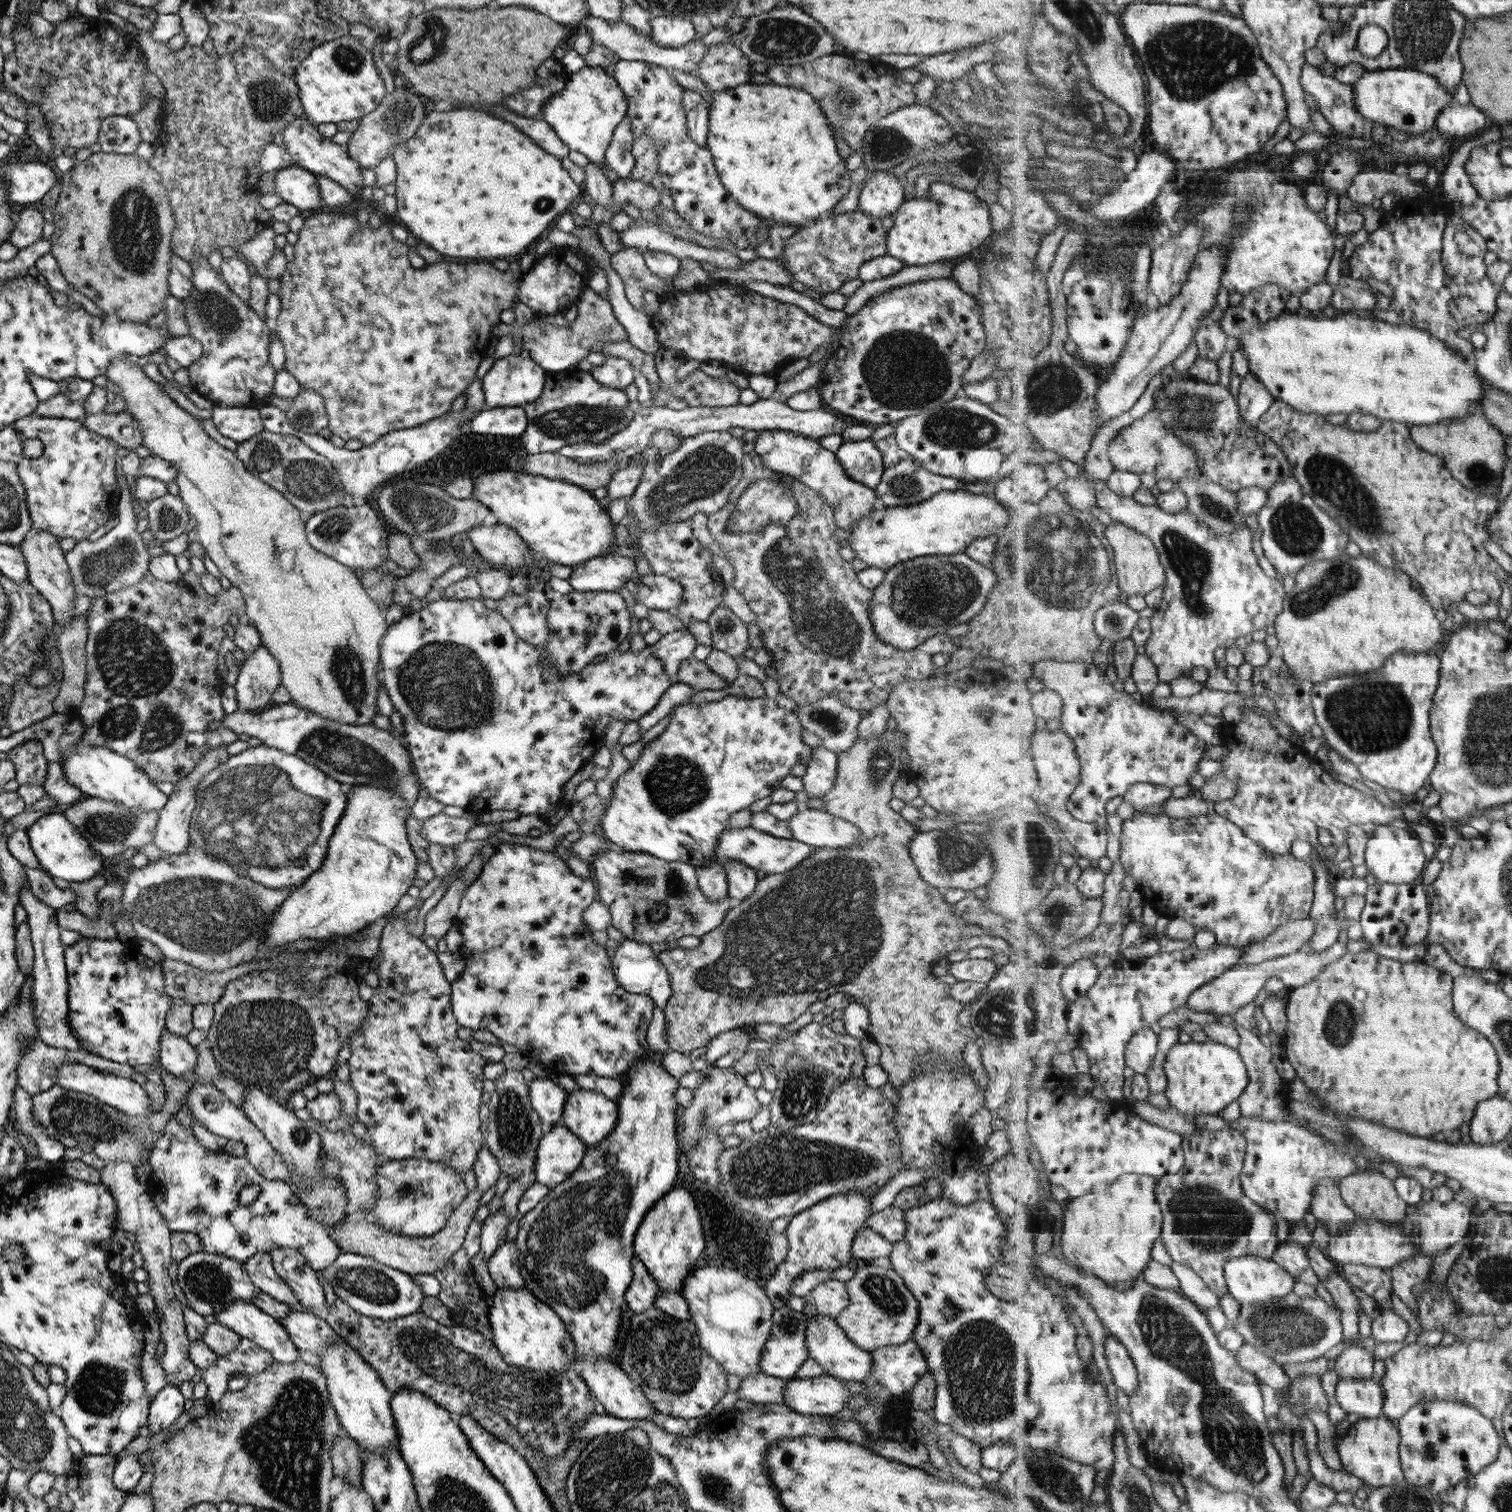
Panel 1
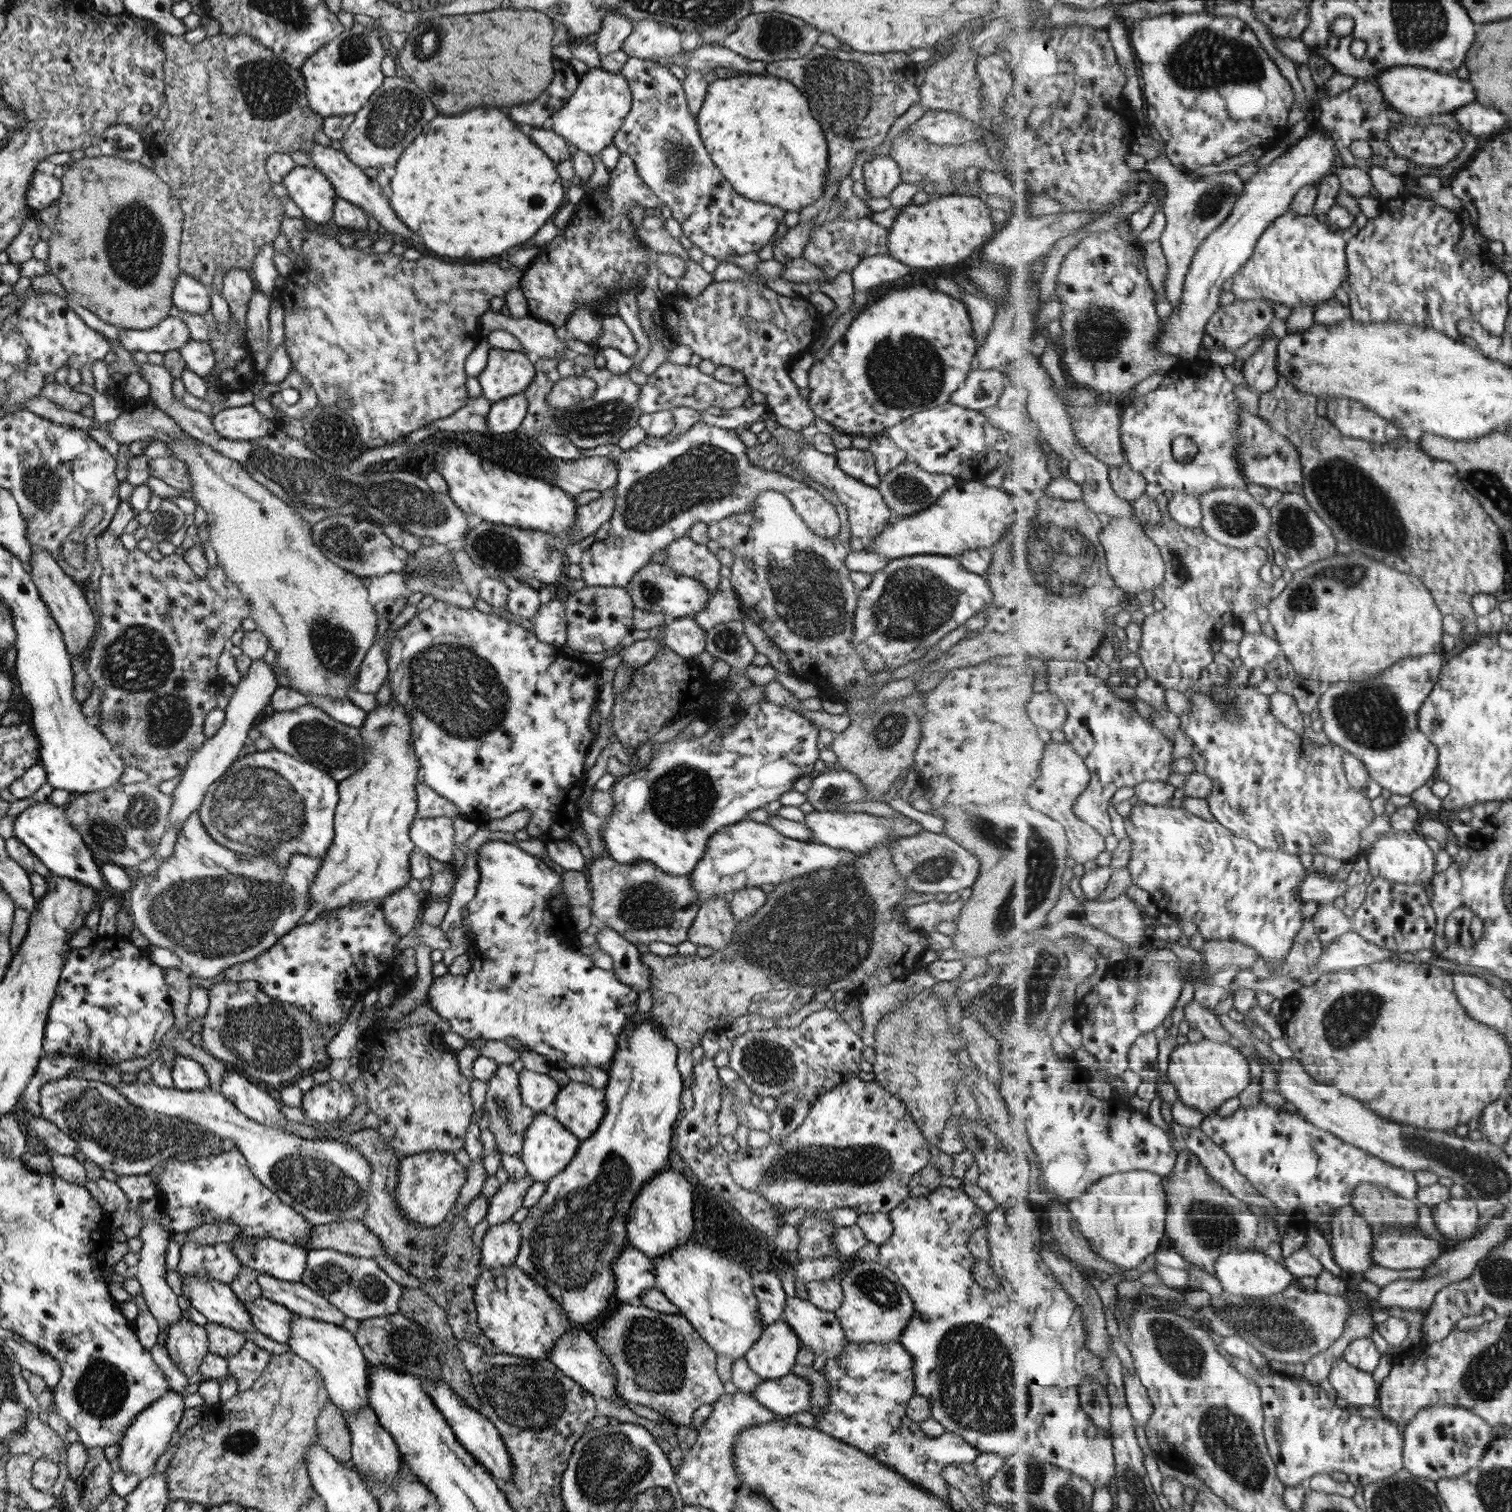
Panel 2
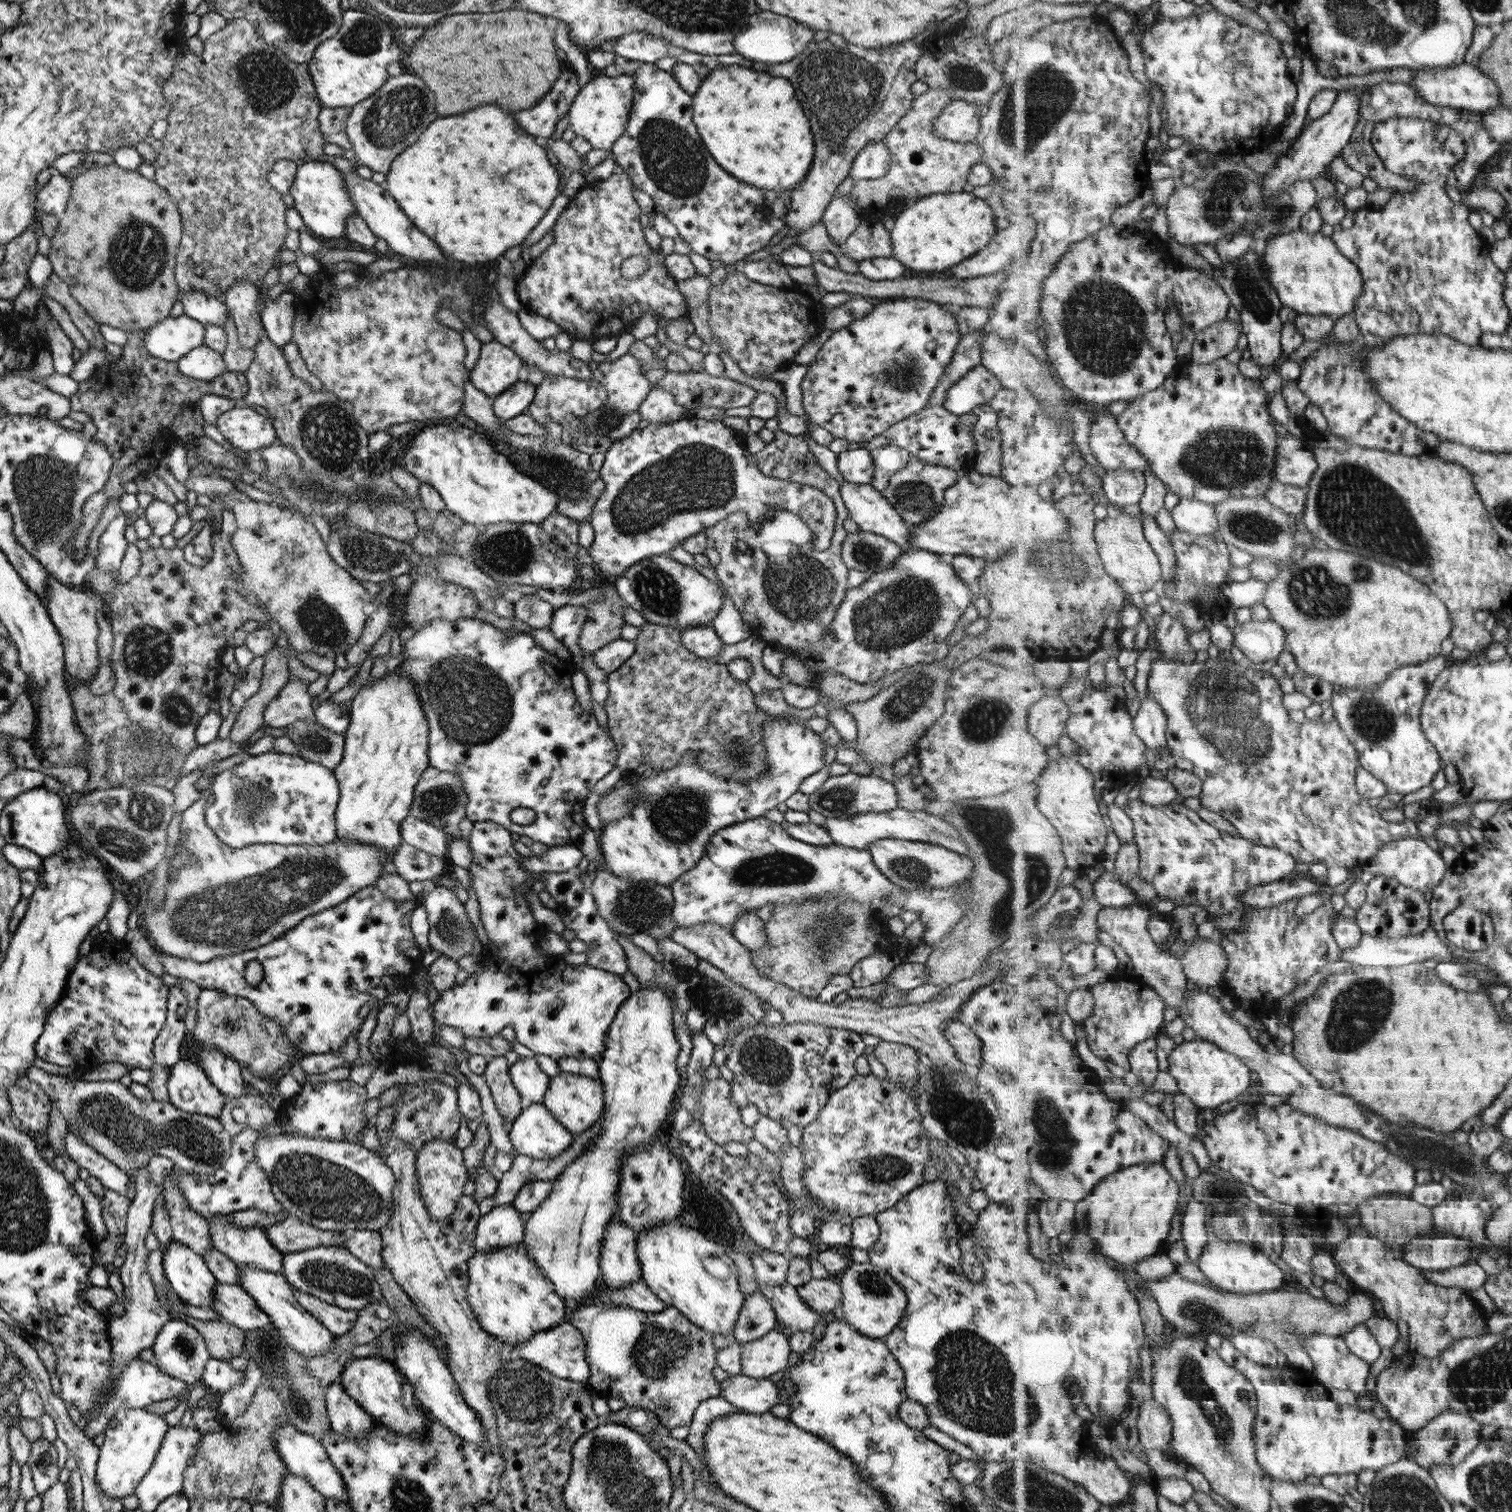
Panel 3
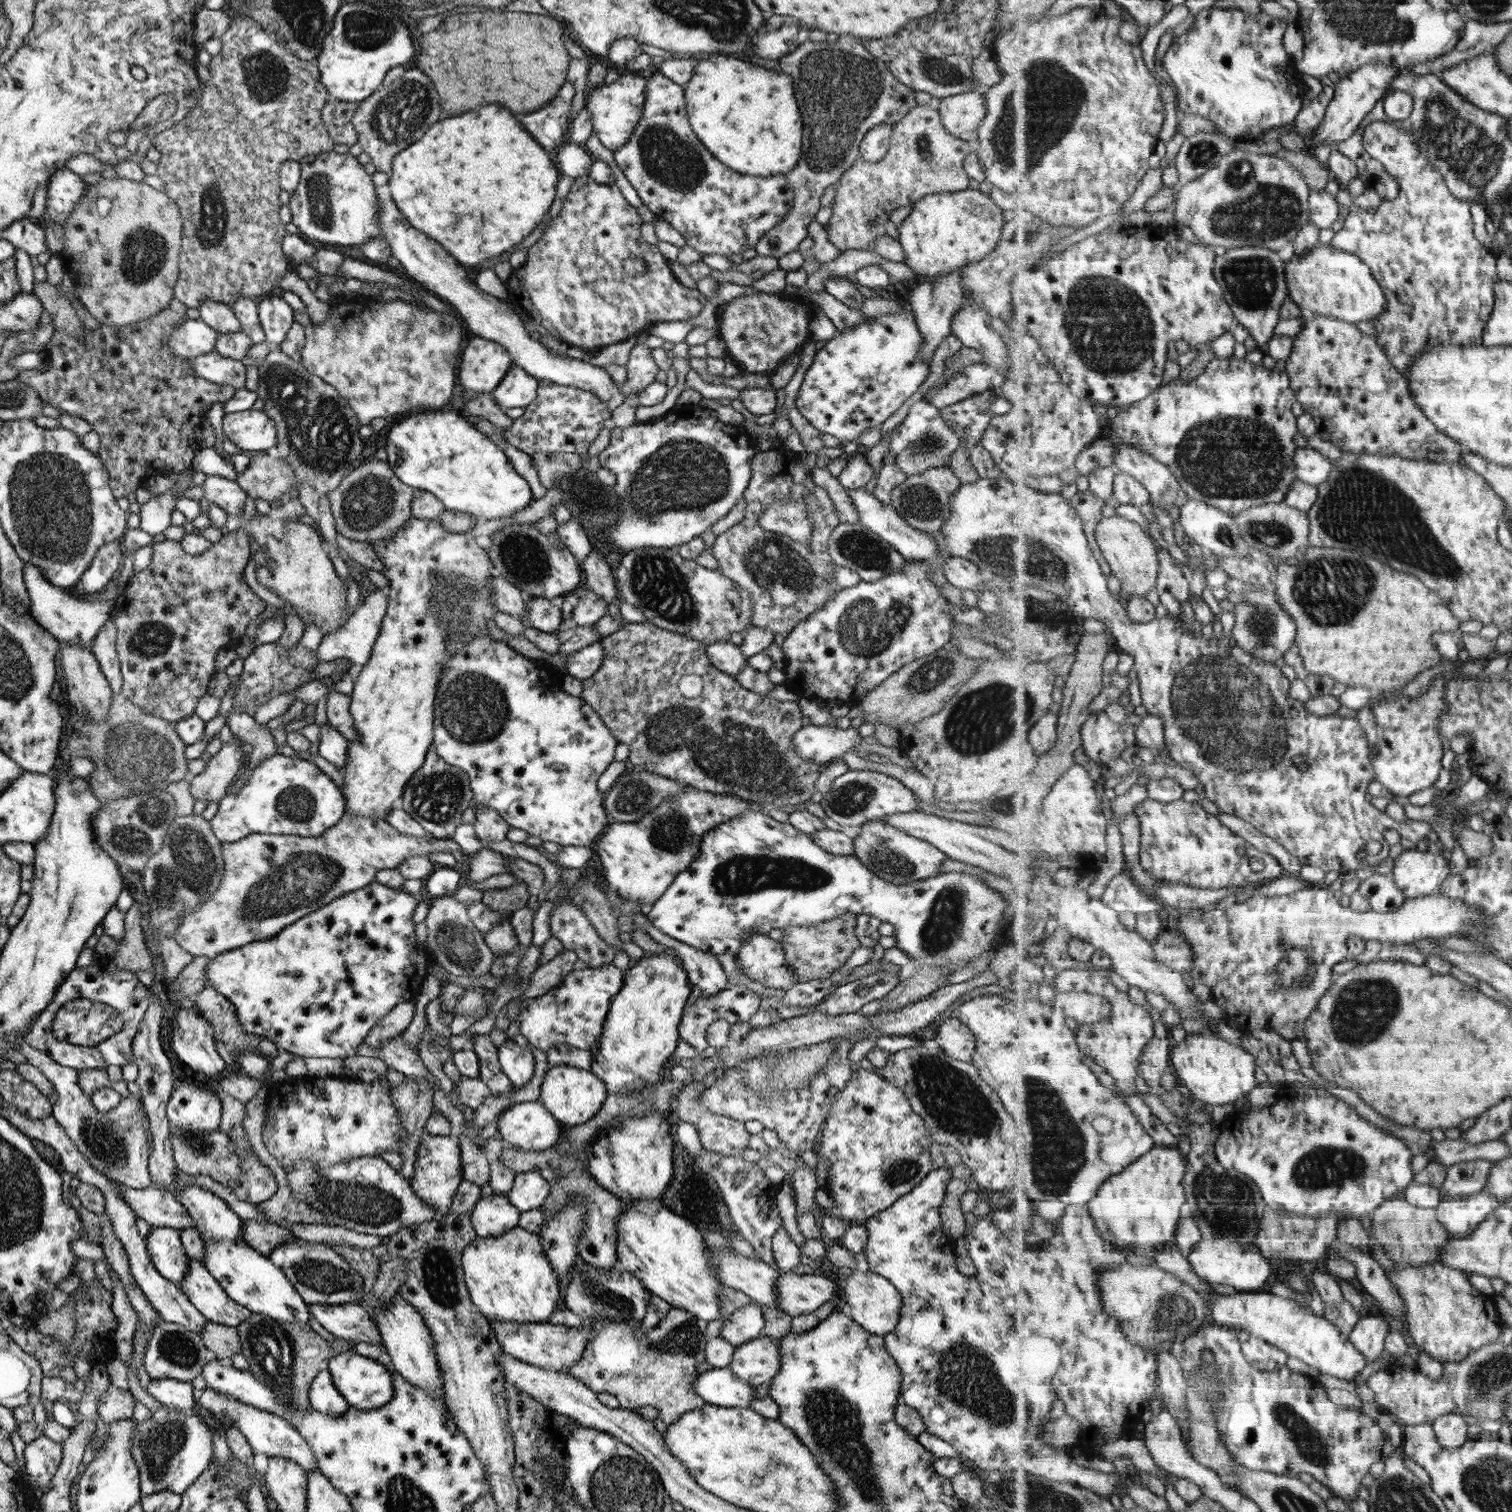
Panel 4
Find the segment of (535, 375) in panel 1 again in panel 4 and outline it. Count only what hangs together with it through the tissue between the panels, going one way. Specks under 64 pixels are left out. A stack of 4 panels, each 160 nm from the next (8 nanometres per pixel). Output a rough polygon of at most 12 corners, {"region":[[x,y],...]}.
{"region":[[473,337],[459,356],[457,380],[489,393],[512,363],[496,342]]}

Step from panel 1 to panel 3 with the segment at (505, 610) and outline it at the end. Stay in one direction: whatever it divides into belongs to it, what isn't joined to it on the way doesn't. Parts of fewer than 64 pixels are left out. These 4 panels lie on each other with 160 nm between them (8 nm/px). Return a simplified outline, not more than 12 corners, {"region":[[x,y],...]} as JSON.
{"region":[[583,606],[552,610],[548,629],[569,652],[585,620]]}

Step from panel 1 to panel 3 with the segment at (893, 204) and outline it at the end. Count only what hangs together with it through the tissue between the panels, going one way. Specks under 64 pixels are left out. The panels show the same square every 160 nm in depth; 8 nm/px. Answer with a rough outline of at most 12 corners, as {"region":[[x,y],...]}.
{"region":[[882,141],[867,144],[855,156],[853,182],[879,178],[890,155]]}

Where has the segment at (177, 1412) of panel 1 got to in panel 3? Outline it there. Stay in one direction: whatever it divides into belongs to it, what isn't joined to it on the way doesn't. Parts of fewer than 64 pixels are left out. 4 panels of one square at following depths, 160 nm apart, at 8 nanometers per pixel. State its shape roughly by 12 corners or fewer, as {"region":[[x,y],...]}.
{"region":[[144,1408],[113,1411],[96,1485],[121,1502],[151,1466],[169,1428]]}

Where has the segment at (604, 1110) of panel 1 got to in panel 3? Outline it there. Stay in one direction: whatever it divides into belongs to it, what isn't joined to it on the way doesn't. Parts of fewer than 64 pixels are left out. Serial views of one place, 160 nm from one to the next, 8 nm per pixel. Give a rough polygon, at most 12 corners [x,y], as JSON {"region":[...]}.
{"region":[[559,1071],[541,1104],[576,1135],[601,1119],[601,1084]]}

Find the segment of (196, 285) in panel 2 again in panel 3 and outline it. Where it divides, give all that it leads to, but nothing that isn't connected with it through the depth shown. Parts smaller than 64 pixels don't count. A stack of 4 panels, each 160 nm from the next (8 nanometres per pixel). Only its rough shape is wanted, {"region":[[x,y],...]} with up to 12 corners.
{"region":[[200,290],[181,292],[184,314],[222,327],[225,303]]}

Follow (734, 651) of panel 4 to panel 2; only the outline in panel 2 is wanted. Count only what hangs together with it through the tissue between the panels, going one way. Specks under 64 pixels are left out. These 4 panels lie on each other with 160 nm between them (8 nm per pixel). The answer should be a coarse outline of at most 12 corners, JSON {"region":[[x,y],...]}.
{"region":[[691,617],[671,618],[666,648],[686,659],[703,653],[705,634]]}

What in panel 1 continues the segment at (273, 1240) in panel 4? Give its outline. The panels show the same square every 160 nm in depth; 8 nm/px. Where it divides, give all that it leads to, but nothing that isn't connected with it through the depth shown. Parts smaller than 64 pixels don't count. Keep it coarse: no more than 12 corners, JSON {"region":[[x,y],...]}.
{"region":[[474,1187],[431,1236],[393,1234],[346,1214],[328,1232],[341,1253],[408,1275],[442,1270],[462,1247]]}

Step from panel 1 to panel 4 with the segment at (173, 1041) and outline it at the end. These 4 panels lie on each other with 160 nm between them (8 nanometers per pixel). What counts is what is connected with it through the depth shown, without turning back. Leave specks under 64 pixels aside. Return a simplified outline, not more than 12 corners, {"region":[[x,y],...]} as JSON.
{"region":[[174,1081],[169,1136],[217,1131],[212,1085]]}

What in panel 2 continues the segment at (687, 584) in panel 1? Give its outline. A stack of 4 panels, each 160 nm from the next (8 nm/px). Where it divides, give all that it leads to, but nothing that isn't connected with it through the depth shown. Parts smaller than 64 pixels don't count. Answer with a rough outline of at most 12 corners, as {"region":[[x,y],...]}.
{"region":[[684,534],[667,545],[663,564],[717,594],[720,563]]}

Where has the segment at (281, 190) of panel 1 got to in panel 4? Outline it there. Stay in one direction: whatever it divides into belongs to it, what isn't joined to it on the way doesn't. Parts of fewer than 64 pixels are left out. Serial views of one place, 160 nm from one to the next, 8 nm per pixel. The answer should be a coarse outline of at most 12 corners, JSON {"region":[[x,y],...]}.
{"region":[[348,152],[305,156],[288,208],[309,240],[382,234],[378,198]]}

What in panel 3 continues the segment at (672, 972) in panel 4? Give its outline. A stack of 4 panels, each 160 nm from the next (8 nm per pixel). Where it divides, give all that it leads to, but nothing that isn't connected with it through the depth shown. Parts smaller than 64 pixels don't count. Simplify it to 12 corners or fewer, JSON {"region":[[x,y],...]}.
{"region":[[670,996],[621,1002],[597,1061],[601,1132],[521,1244],[562,1300],[604,1286],[623,1160],[678,1096]]}

